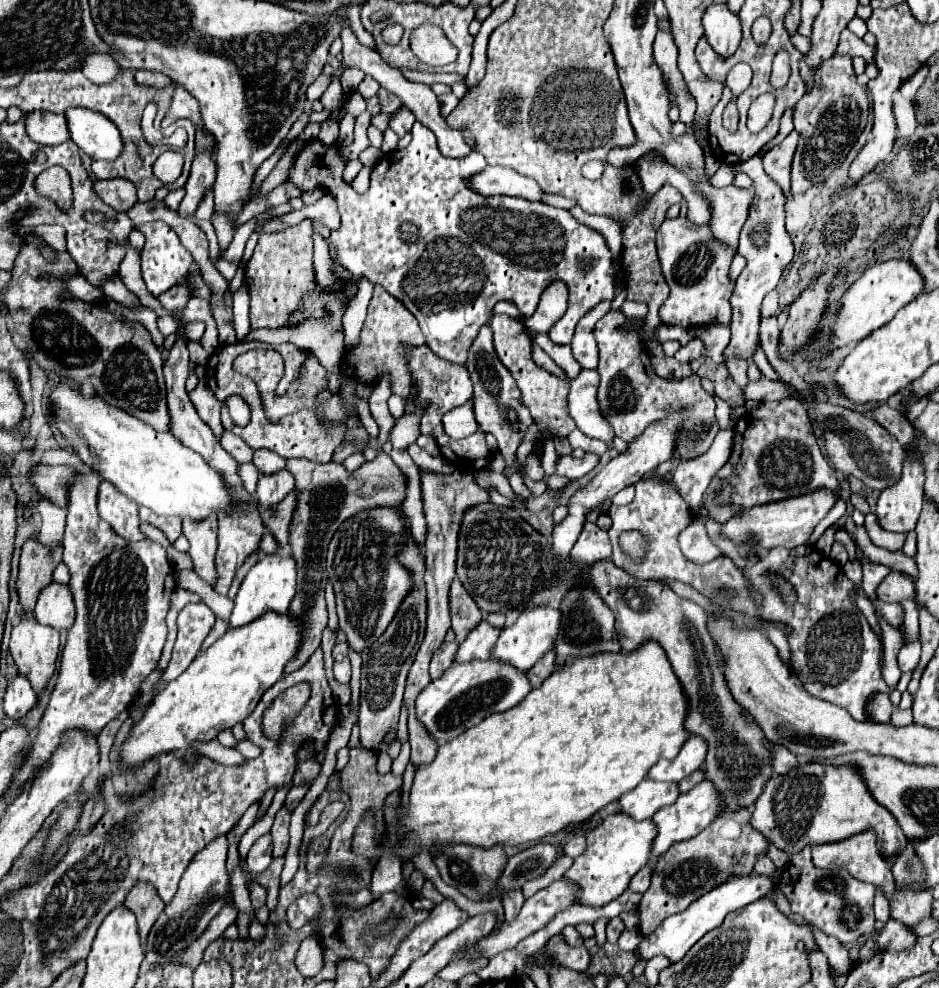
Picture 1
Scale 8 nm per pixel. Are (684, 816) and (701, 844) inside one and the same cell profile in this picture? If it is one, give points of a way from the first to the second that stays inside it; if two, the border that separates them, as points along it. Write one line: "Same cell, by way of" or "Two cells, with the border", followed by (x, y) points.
Two cells, with the border (657, 860), (663, 857), (673, 844), (676, 844), (678, 841), (691, 839), (698, 833), (701, 833), (721, 814)

